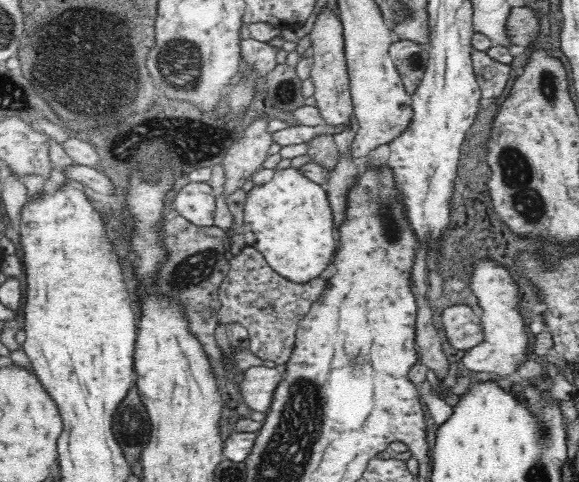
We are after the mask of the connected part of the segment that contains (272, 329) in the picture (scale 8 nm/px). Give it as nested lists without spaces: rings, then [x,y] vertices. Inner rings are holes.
[[[244,247],[239,255],[230,259],[230,270],[219,289],[221,303],[217,313],[219,323],[238,323],[249,333],[249,350],[260,359],[285,364],[294,349],[298,322],[309,312],[324,289],[326,280],[314,277],[308,283],[294,283],[278,275],[254,248]]]

